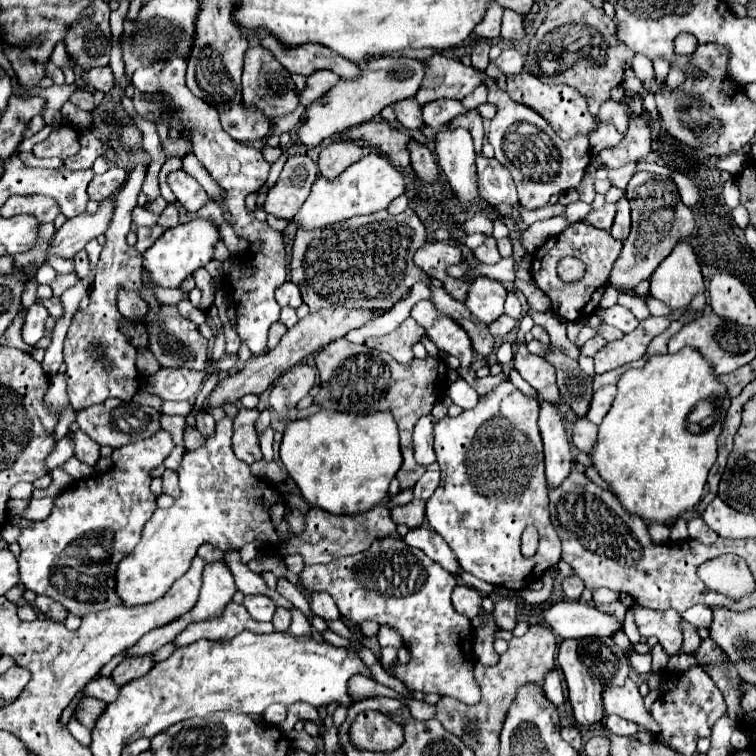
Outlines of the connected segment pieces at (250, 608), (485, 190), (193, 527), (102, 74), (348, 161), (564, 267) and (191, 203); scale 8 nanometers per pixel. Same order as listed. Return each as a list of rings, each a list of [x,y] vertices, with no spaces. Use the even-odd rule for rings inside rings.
[[[246,595],[244,607],[256,621],[272,621],[272,615],[276,611],[276,605],[266,595]]]
[[[478,153],[476,167],[478,167],[480,197],[484,197],[488,203],[496,205],[502,211],[502,215],[514,217],[520,229],[526,229],[526,225],[518,219],[516,209],[512,209],[512,205],[518,203],[518,195],[516,195],[514,181],[512,181],[510,173],[506,171],[506,167],[500,167],[500,163],[496,163],[496,159],[484,157],[484,153]]]
[[[232,421],[216,423],[216,435],[196,451],[186,451],[178,471],[182,495],[170,509],[158,509],[142,529],[142,541],[116,569],[116,595],[122,605],[136,607],[154,603],[168,593],[172,583],[190,567],[202,543],[218,545],[222,551],[258,539],[272,549],[292,533],[284,523],[284,501],[280,493],[250,473],[250,467],[232,451]]]
[[[96,67],[92,71],[84,71],[84,85],[94,87],[96,91],[108,93],[112,89],[112,71],[110,67]]]
[[[338,141],[338,143],[330,143],[328,147],[322,149],[320,157],[318,157],[318,169],[320,175],[326,179],[336,179],[344,169],[348,169],[350,165],[354,165],[356,161],[360,161],[366,155],[366,149],[360,147],[358,143],[352,141]]]
[[[564,257],[558,263],[558,277],[564,281],[576,281],[584,273],[584,263],[574,257]]]
[[[182,169],[168,175],[168,185],[174,191],[176,199],[192,213],[196,213],[206,203],[206,191],[192,175],[188,175]]]

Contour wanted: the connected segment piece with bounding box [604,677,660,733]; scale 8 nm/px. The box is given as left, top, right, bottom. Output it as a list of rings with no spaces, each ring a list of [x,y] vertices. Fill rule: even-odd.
[[[630,677],[624,681],[624,687],[604,687],[604,715],[610,713],[644,725],[654,733],[660,731],[660,727],[644,707],[644,697],[640,695],[638,685]]]

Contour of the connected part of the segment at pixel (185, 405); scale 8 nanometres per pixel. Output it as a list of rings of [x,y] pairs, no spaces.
[[[162,401],[164,415],[188,415],[192,411],[194,401]]]

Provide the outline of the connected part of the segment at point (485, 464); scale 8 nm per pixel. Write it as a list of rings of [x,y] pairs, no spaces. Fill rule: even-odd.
[[[504,381],[488,391],[488,395],[482,395],[474,409],[464,411],[454,419],[444,417],[434,427],[434,451],[438,457],[442,483],[426,501],[428,525],[446,539],[464,571],[506,589],[528,587],[532,581],[538,581],[546,569],[560,561],[560,539],[550,523],[548,513],[538,411],[540,403],[536,399],[524,395],[510,381]],[[526,525],[534,525],[540,533],[540,547],[532,559],[526,559],[520,553],[520,537]]]

